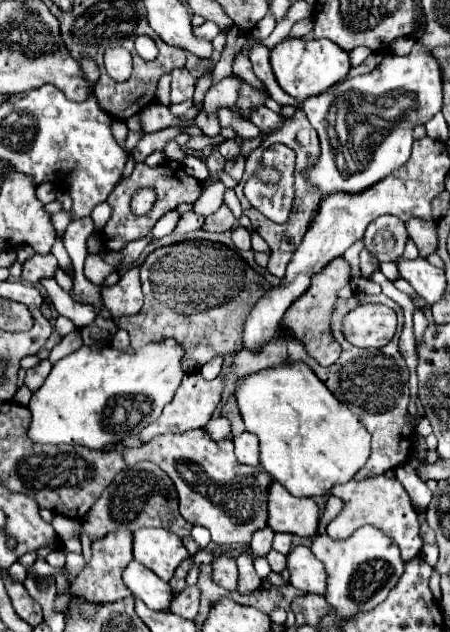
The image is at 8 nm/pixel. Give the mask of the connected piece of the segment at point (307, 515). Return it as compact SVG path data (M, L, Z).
M274 482L268 492L268 526L300 538L314 538L318 532L320 508L312 498L296 498Z

